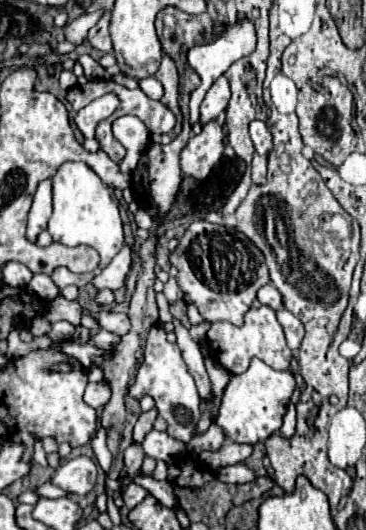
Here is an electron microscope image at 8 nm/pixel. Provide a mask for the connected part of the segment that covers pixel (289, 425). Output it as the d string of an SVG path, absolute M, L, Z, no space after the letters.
M290 404L288 412L286 412L286 418L284 418L284 424L278 430L278 434L284 436L284 438L292 438L294 432L296 432L296 410L294 410L294 404Z

